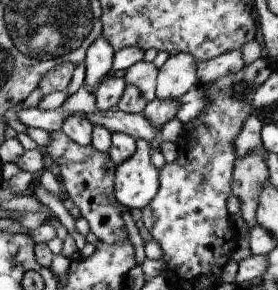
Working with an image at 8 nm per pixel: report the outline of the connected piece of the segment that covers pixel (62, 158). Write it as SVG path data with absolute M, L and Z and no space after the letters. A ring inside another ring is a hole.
M63 129L53 130L49 133L51 141L49 145L45 146L45 151L49 153L46 158L55 161L59 166L60 183L64 193L67 193L76 205L75 214L89 222L90 231L101 242L114 244L128 240L121 214L123 206L114 196L114 177L117 165L111 156L108 152L98 150L93 144L79 145Z

